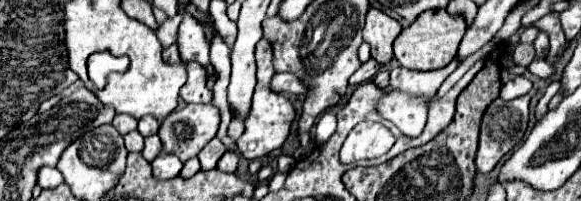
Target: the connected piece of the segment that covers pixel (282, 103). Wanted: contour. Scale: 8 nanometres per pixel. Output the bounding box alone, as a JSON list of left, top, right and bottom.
[237,39,295,161]

